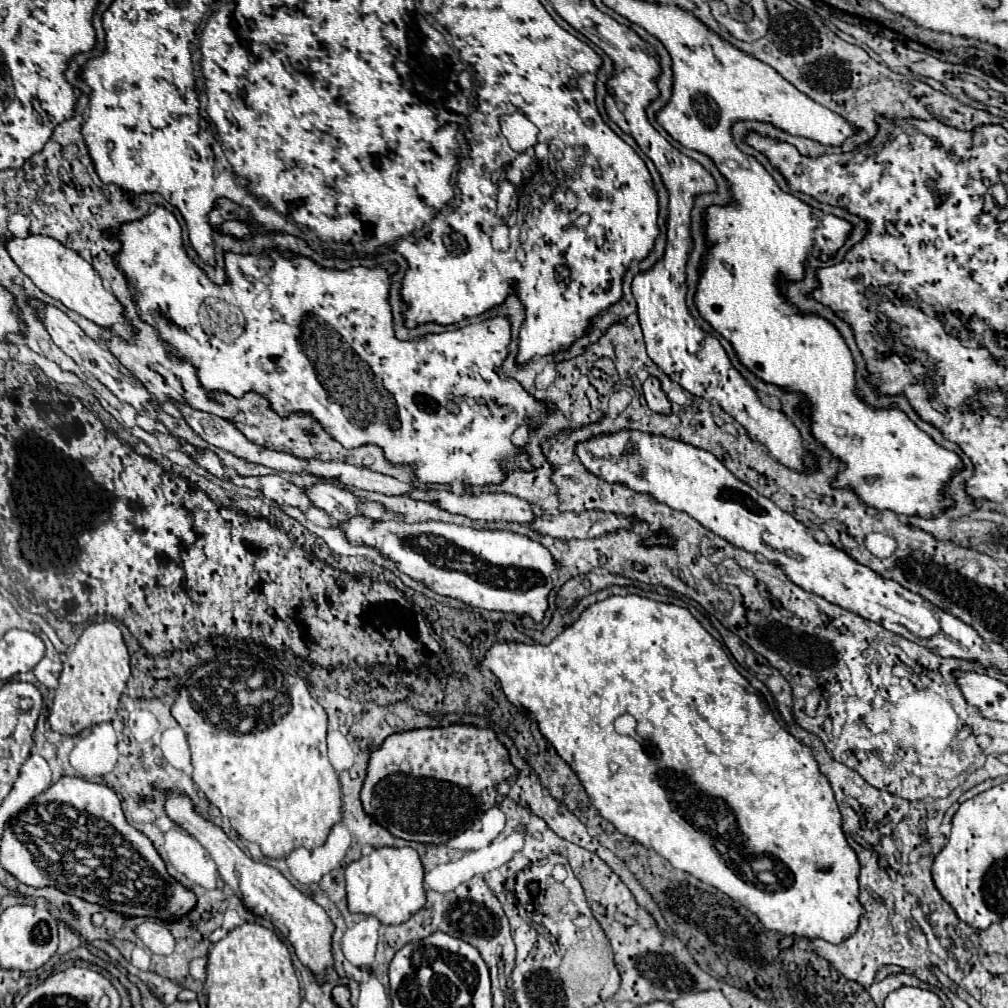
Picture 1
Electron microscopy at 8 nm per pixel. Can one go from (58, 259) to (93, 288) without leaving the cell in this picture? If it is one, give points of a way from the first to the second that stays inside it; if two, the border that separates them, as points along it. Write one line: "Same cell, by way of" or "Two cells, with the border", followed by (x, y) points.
Same cell, by way of (70, 280)

